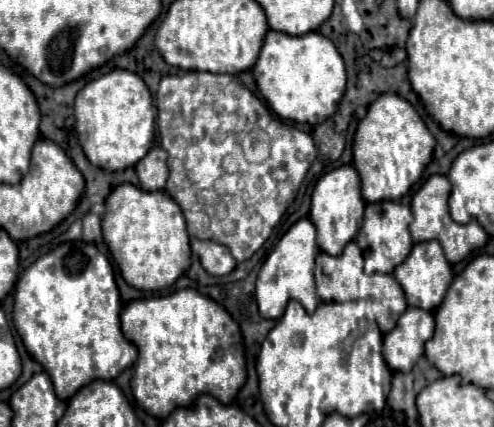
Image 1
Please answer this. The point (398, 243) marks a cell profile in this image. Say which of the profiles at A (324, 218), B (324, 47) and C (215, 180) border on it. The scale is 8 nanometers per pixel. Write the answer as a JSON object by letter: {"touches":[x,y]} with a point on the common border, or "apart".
{"A":{"touches":[361,221]},"B":"apart","C":"apart"}

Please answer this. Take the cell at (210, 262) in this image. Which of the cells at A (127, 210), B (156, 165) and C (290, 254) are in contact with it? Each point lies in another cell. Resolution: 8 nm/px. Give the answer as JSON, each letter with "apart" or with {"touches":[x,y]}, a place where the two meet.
{"A":{"touches":[190,247]},"B":"apart","C":"apart"}

